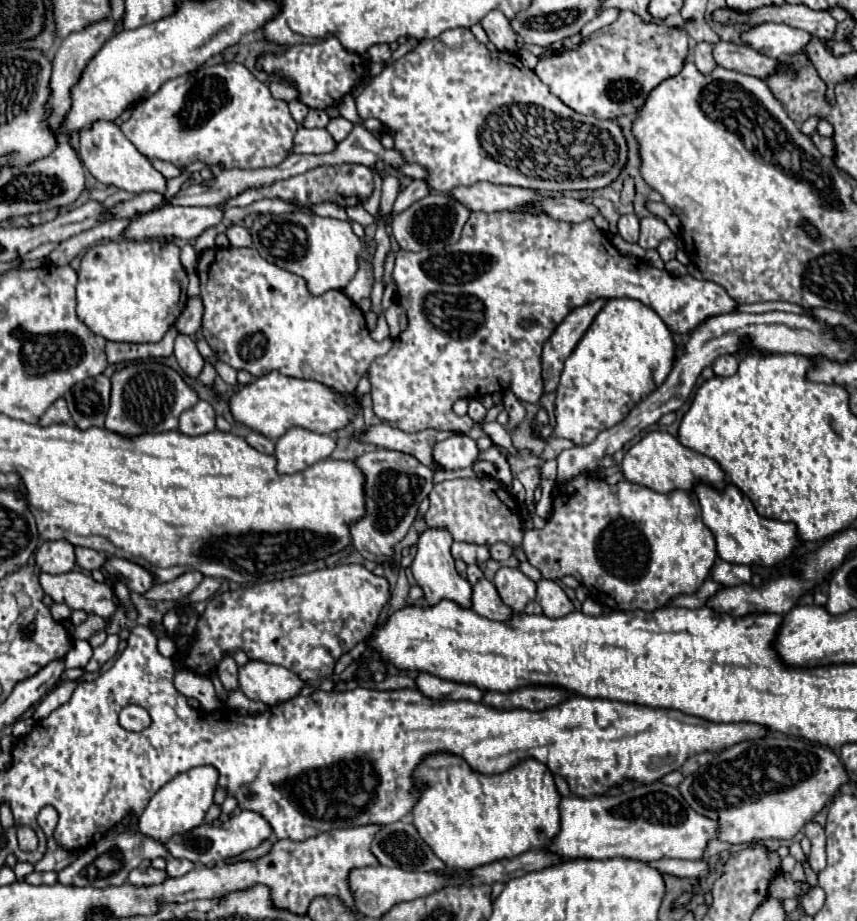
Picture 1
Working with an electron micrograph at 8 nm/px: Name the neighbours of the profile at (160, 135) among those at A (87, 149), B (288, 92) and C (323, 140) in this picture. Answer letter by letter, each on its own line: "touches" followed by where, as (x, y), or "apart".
A: touches (133, 144)
B: touches (275, 96)
C: touches (293, 138)

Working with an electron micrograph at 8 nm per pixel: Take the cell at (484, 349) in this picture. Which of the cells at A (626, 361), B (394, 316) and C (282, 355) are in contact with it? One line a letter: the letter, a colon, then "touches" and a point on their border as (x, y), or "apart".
A: touches (646, 306)
B: touches (406, 318)
C: touches (380, 355)

